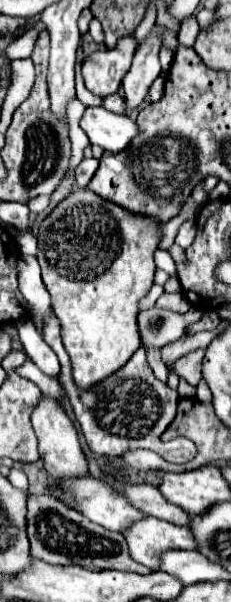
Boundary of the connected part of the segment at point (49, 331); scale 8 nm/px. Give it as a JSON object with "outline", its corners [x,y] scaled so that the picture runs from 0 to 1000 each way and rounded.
{"outline":[[[238,523],[212,527],[203,543],[186,550],[186,563],[247,586],[247,593],[264,600],[255,633],[299,656],[299,666],[307,666],[325,693],[351,706],[359,726],[403,752],[506,759],[506,756],[532,756],[541,749],[610,743],[610,746],[654,746],[654,749],[688,752],[714,766],[740,766],[740,769],[801,769],[818,762],[818,752],[835,749],[827,743],[732,743],[723,736],[706,736],[688,729],[697,719],[732,709],[732,703],[758,696],[775,656],[766,656],[766,650],[740,650],[723,640],[688,636],[662,626],[662,616],[628,600],[619,576],[602,576],[584,583],[584,590],[550,600],[550,606],[532,613],[515,613],[498,623],[463,626],[455,633],[437,633],[429,640],[411,640],[385,650],[351,650],[325,643],[325,636],[307,630],[307,606],[299,606],[299,593],[264,570],[255,540],[247,540]]]}

